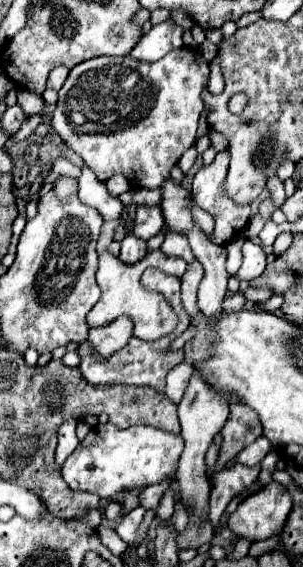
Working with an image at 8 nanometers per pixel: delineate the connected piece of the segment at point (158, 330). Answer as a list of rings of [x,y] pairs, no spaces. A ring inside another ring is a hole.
[[[103,220],[103,228],[101,228],[101,236],[97,242],[97,254],[99,254],[99,270],[97,270],[97,284],[101,288],[101,298],[93,310],[87,314],[87,322],[89,326],[103,326],[111,320],[115,320],[117,316],[129,316],[135,322],[135,336],[143,338],[147,342],[155,342],[159,338],[165,338],[167,334],[171,334],[177,326],[177,314],[171,308],[171,304],[163,298],[163,294],[155,294],[151,290],[143,290],[141,286],[141,274],[145,268],[153,266],[163,270],[165,274],[173,274],[173,276],[183,276],[187,270],[187,262],[183,258],[171,258],[165,256],[163,252],[149,252],[143,260],[139,260],[133,266],[123,264],[117,256],[113,256],[107,246],[113,242],[115,230],[119,226],[119,220]]]

